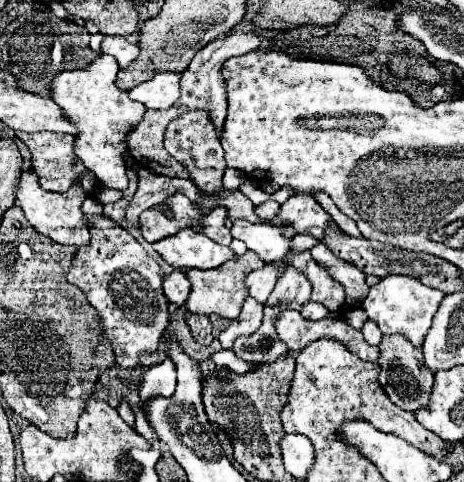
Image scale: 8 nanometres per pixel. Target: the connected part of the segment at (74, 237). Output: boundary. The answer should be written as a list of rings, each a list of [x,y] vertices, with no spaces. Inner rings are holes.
[[[22,171],[20,179],[18,179],[18,185],[16,185],[16,205],[24,211],[30,225],[38,233],[50,237],[52,241],[56,241],[60,245],[74,245],[74,247],[88,245],[90,231],[88,231],[88,227],[82,219],[82,211],[80,211],[80,205],[82,205],[84,199],[86,199],[86,195],[84,195],[80,185],[72,185],[72,189],[68,189],[64,193],[44,191],[38,185],[36,173],[32,173],[32,171]]]

